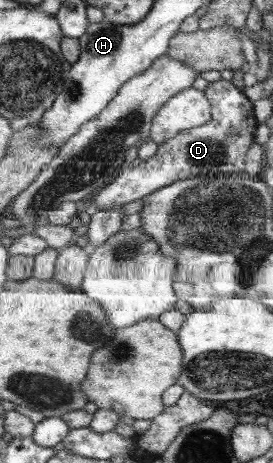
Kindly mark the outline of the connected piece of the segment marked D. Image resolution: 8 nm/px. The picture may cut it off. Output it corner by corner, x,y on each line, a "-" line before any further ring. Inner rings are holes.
222,79
207,83
203,92
211,103
211,120
202,126
181,131
162,145
157,145
155,154
147,158
147,161
142,161
137,166
122,166
109,185
89,197
97,211
142,199
172,182
184,181
205,172
241,172
248,150
253,146
255,118
251,102
231,82
-
233,129
238,130
236,136
228,134

